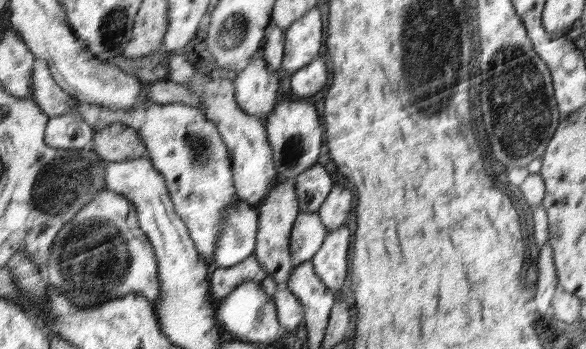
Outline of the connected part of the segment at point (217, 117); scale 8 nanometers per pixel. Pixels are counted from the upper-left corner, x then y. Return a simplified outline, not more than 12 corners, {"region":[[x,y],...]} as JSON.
{"region":[[181,50],[169,79],[220,125],[240,200],[258,211],[280,180],[266,122],[240,108],[232,75],[196,74]]}

